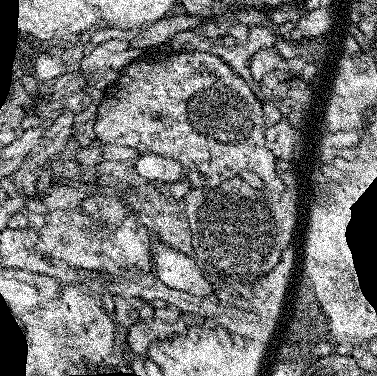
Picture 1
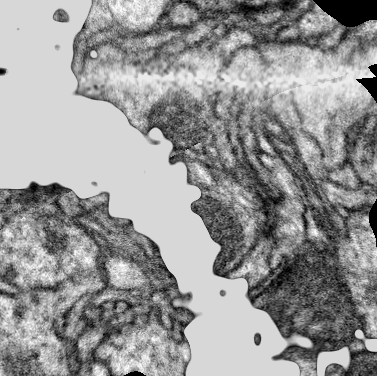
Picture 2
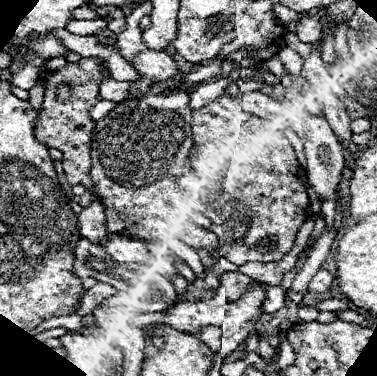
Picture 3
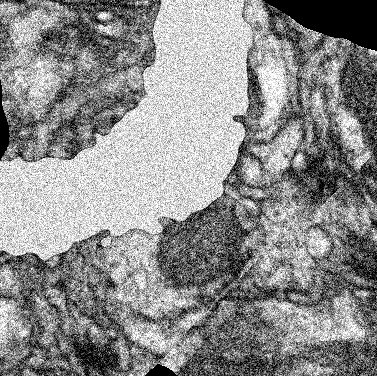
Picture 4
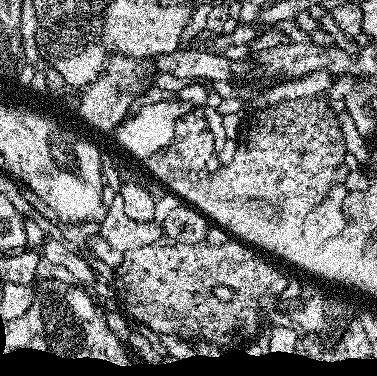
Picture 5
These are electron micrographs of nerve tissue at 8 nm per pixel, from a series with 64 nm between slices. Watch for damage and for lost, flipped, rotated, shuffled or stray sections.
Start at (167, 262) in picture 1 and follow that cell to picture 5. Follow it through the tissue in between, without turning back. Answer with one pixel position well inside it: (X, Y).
(136, 203)

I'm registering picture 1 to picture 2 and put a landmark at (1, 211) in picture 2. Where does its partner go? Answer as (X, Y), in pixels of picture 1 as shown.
(3, 208)

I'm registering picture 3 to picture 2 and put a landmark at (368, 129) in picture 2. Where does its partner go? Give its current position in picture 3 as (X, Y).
(108, 369)

